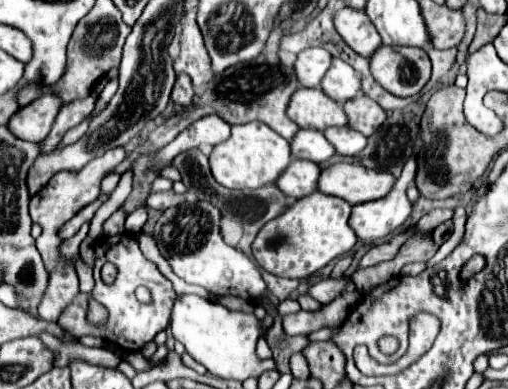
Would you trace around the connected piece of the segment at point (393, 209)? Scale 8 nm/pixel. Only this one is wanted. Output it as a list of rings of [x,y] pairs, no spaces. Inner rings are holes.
[[[417,141],[417,147],[413,148],[413,155],[407,160],[405,169],[402,169],[401,177],[397,179],[395,187],[391,189],[391,193],[385,197],[385,199],[377,199],[377,201],[367,201],[367,203],[361,203],[361,205],[355,205],[353,207],[353,213],[349,217],[349,225],[351,229],[355,231],[355,235],[361,239],[361,241],[377,241],[377,239],[383,239],[387,237],[389,233],[397,231],[411,215],[411,203],[405,195],[405,189],[408,184],[415,180],[417,174],[417,149],[421,147],[421,141]]]

